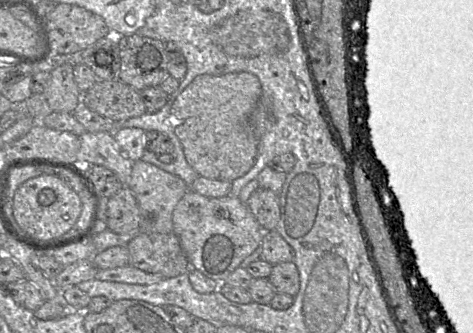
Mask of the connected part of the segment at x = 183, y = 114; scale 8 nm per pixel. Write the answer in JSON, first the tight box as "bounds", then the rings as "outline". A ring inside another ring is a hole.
{"bounds":[171,72,261,182],"outline":[[[248,72],[199,75],[178,95],[171,108],[171,126],[198,176],[232,182],[252,168],[259,140],[249,132],[248,120],[261,96],[258,78]]]}

